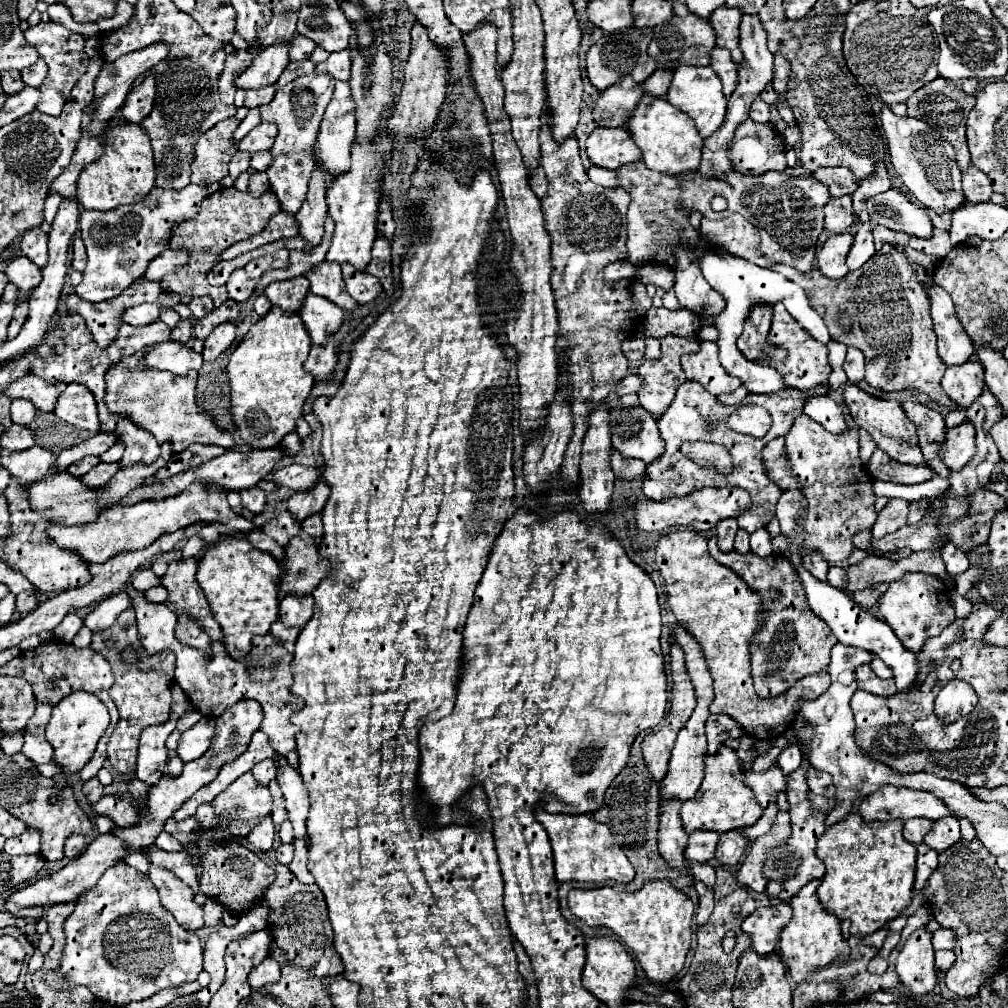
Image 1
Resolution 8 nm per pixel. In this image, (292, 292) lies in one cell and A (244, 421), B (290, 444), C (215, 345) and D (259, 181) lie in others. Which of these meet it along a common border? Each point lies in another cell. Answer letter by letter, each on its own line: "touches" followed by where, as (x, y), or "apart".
A: touches (284, 310)
B: apart
C: apart
D: apart

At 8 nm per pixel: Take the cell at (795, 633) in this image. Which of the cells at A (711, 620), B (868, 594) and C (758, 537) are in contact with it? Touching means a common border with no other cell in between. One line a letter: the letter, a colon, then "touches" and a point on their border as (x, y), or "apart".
A: touches (755, 629)
B: apart
C: touches (759, 555)

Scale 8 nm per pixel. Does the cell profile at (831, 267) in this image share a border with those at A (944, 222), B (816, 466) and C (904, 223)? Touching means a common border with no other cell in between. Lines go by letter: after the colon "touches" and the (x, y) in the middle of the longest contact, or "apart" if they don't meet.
A: apart
B: apart
C: apart

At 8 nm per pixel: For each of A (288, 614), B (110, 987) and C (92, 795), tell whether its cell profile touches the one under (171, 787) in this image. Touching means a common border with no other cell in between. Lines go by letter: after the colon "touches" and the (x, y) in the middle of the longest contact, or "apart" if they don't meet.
A: apart
B: touches (98, 880)
C: apart

